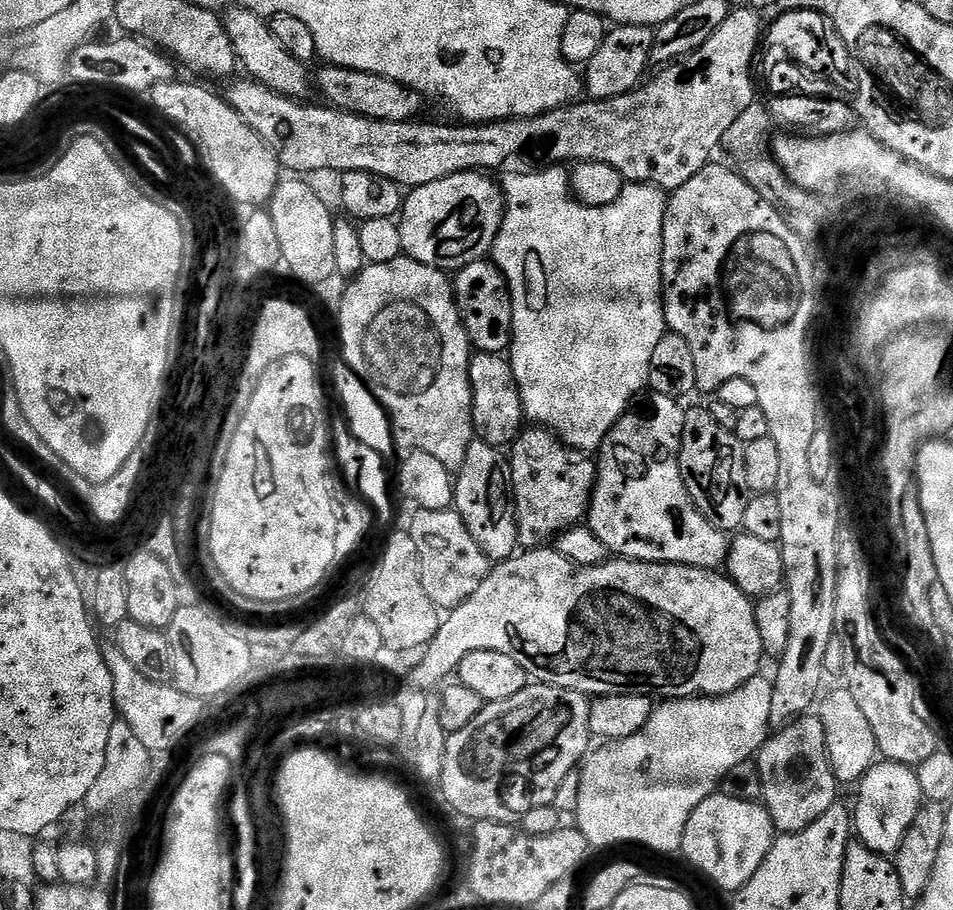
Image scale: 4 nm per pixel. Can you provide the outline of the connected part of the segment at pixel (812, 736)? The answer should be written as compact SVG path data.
M805 714L800 719L792 721L783 730L769 735L755 757L755 761L762 774L762 790L764 791L762 803L768 809L772 825L776 827L777 833L800 832L818 818L822 818L822 814L826 814L826 810L830 810L830 806L837 803L838 785L828 761L826 734L822 730L819 715Z

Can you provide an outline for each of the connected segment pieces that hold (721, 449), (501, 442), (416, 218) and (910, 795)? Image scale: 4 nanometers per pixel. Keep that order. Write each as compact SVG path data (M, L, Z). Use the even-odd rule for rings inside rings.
M707 407L688 408L684 413L684 425L682 426L682 442L680 443L680 469L682 470L682 478L686 482L686 490L690 490L690 498L694 498L694 502L698 506L698 510L702 510L702 514L713 524L719 532L725 534L735 533L737 530L743 529L744 519L746 518L746 506L748 505L748 497L750 495L746 486L746 462L744 461L744 445L738 442L738 438L730 430L722 430L722 426L718 426L718 422L714 422L714 418L708 413Z
M476 352L470 366L472 426L475 435L490 446L504 450L516 441L526 424L518 382L511 363L498 352Z
M477 170L450 174L450 178L438 178L438 182L411 189L398 217L403 255L449 274L485 259L506 211L501 185L492 180L491 175Z
M881 759L873 764L870 770L866 770L866 774L860 779L855 792L854 832L859 843L865 844L880 856L895 857L898 846L902 846L902 838L906 838L906 830L910 830L910 822L914 822L918 810L925 803L922 786L916 777L916 768L906 764L899 764L893 760Z

